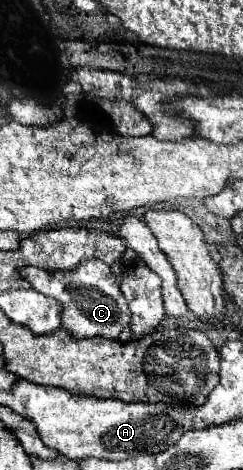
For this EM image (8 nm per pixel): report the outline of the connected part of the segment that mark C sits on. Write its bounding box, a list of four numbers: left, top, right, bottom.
[19,260,131,340]

